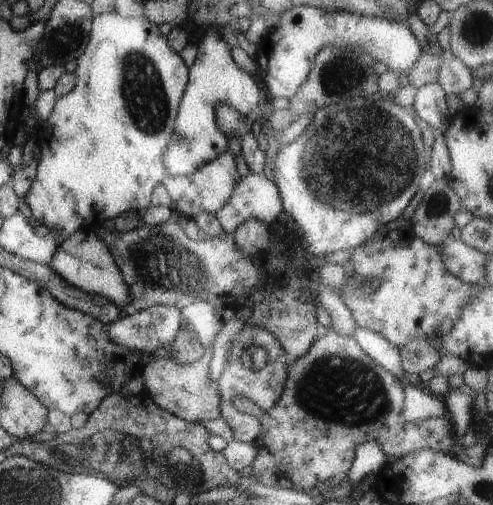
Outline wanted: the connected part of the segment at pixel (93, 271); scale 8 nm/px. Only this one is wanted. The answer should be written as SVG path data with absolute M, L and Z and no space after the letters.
M75 232L75 235L67 236L60 240L55 250L55 254L49 258L48 268L55 272L64 283L85 292L86 294L96 294L105 298L115 306L119 306L122 313L125 313L129 306L129 294L127 286L121 279L119 270L115 267L107 248L98 236L93 232Z

